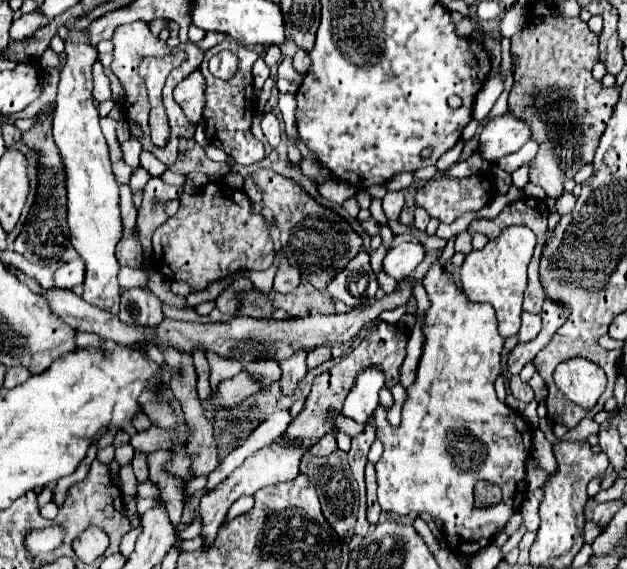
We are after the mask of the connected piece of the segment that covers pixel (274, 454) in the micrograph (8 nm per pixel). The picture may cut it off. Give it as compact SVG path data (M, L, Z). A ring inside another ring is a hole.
M279 438L273 440L269 446L257 450L253 456L249 456L227 480L223 480L213 492L205 494L201 498L201 506L199 506L199 512L201 512L201 518L203 518L203 530L201 534L205 536L205 546L209 546L219 530L219 526L223 524L225 520L225 514L229 510L229 506L243 494L247 496L253 496L259 488L263 486L271 486L271 484L279 484L279 482L285 482L285 480L291 480L299 474L299 462L301 462L301 456L305 454L303 448L297 448L297 446L283 446L279 444Z

